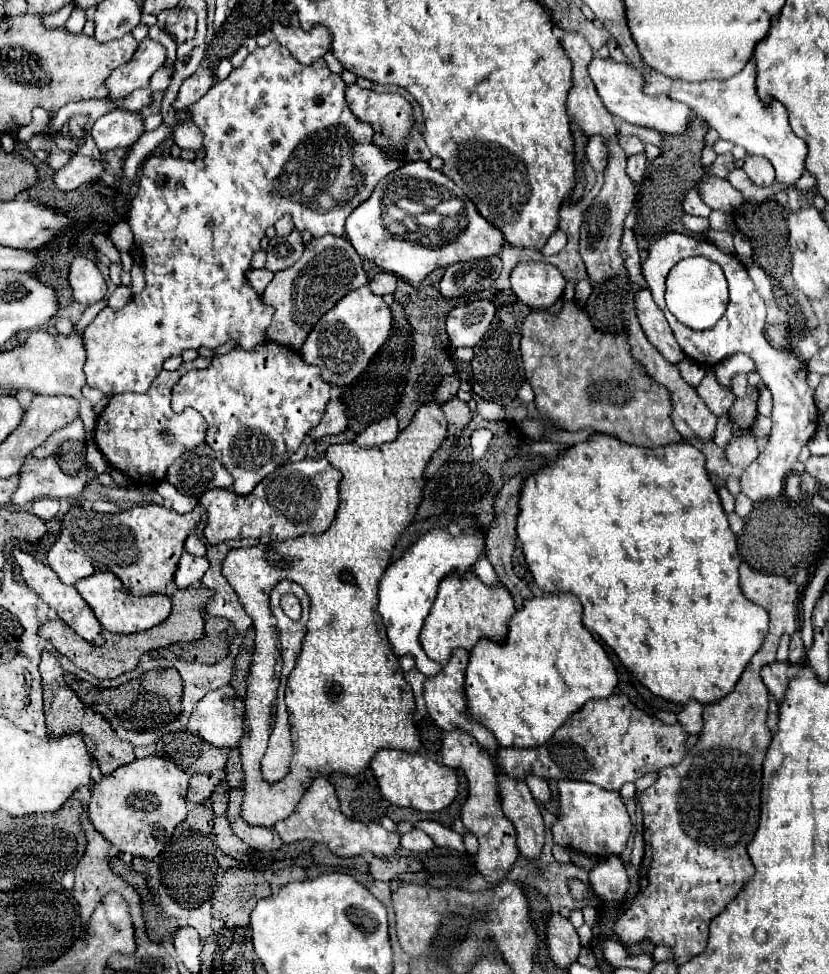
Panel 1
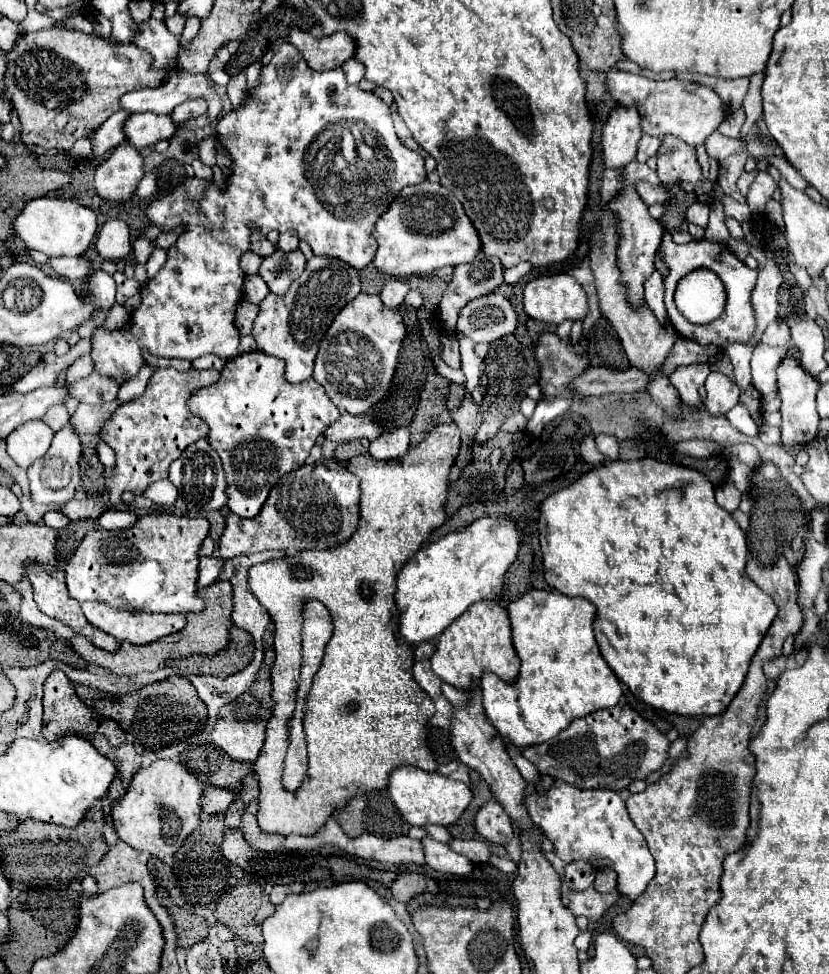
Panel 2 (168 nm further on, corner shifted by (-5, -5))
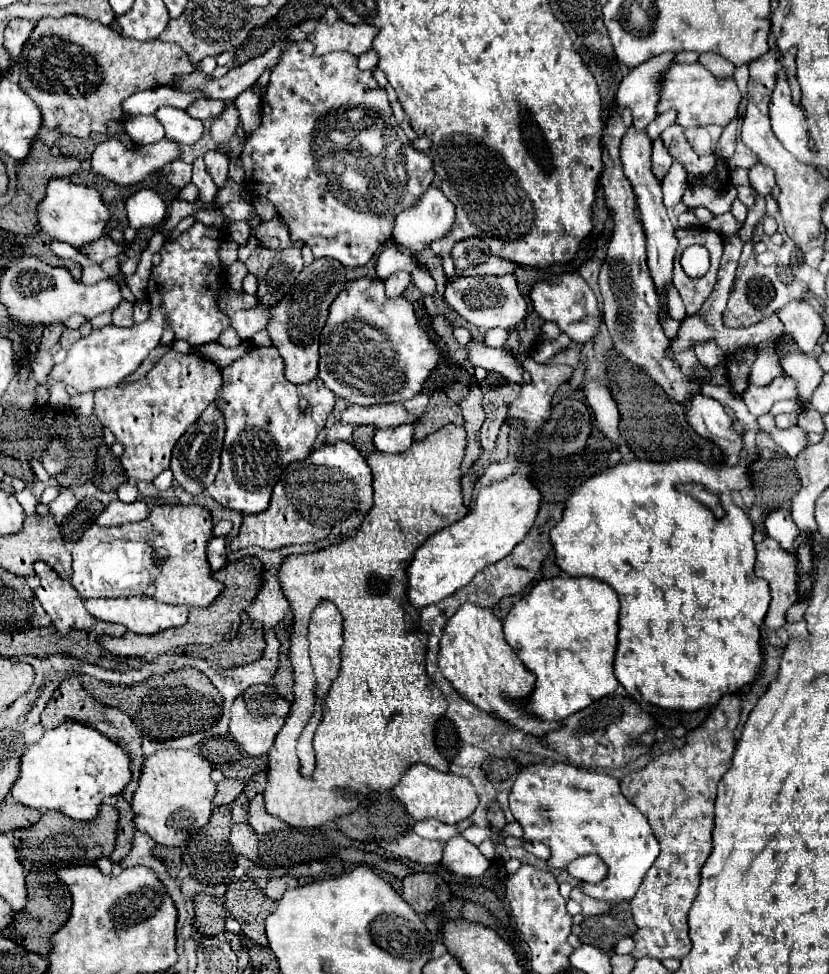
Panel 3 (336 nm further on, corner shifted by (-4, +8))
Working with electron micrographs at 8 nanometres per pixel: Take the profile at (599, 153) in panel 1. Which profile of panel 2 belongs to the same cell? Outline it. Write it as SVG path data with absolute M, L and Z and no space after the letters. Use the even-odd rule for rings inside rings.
M617 105L603 129L603 159L607 167L621 169L629 165L637 155L637 143L641 139L641 115L637 109L625 109Z

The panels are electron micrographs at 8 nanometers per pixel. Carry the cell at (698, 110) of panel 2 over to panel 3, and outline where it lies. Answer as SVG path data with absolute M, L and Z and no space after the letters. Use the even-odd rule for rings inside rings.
M670 64L664 72L660 82L660 102L658 114L666 110L676 110L678 124L682 128L690 126L706 126L706 124L720 124L726 126L734 116L738 116L738 102L740 92L736 88L734 78L716 78L704 66L696 64Z

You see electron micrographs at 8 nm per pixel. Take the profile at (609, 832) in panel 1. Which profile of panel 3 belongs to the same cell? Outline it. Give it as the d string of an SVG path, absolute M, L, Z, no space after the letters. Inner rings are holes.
M548 758L518 774L510 792L510 810L522 824L524 836L502 836L502 832L492 828L492 836L488 840L494 846L504 844L506 848L522 846L532 840L544 842L552 850L548 864L554 868L564 868L578 856L600 856L608 864L610 874L600 884L584 886L584 894L600 900L630 900L660 854L660 844L652 834L646 816L622 796L618 780L608 774L588 772Z

